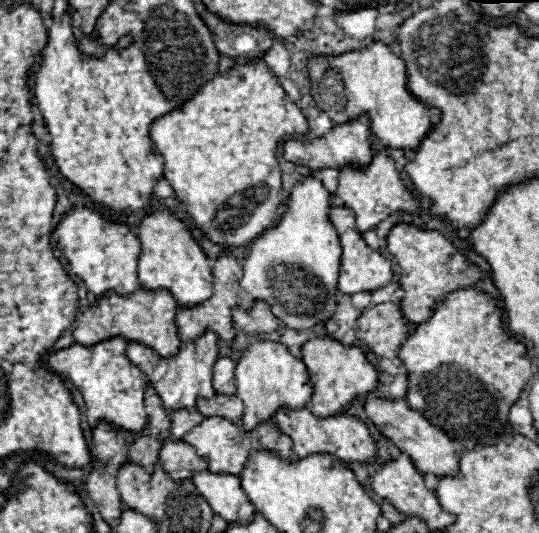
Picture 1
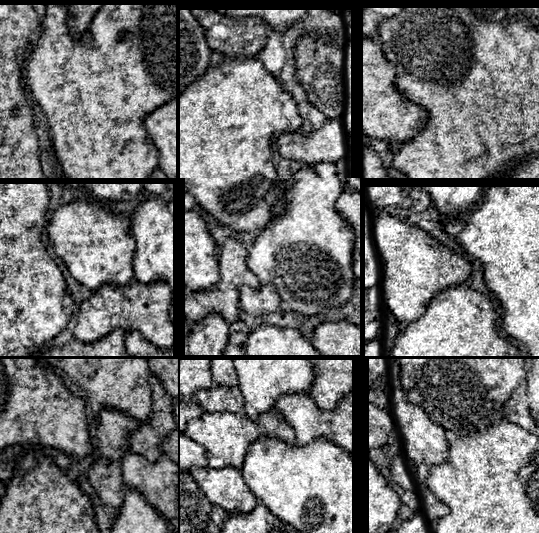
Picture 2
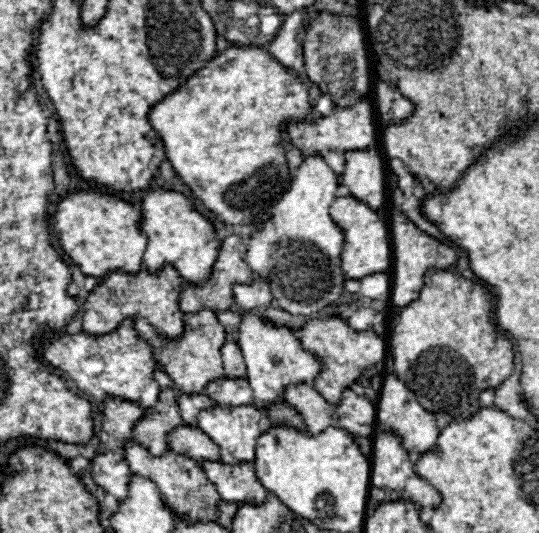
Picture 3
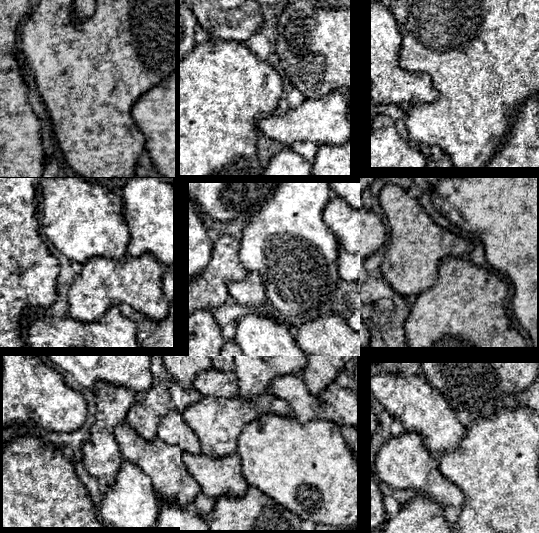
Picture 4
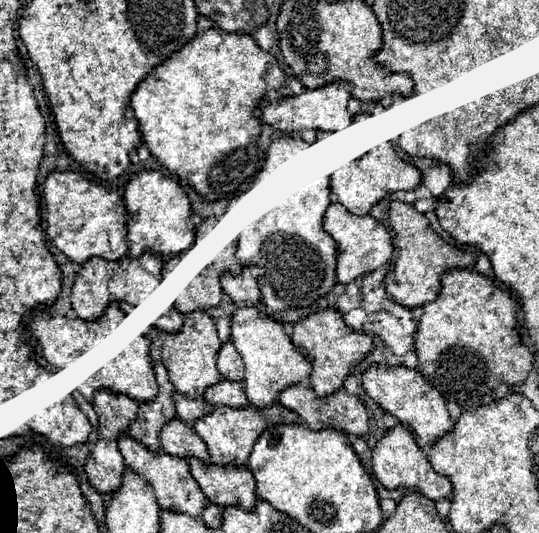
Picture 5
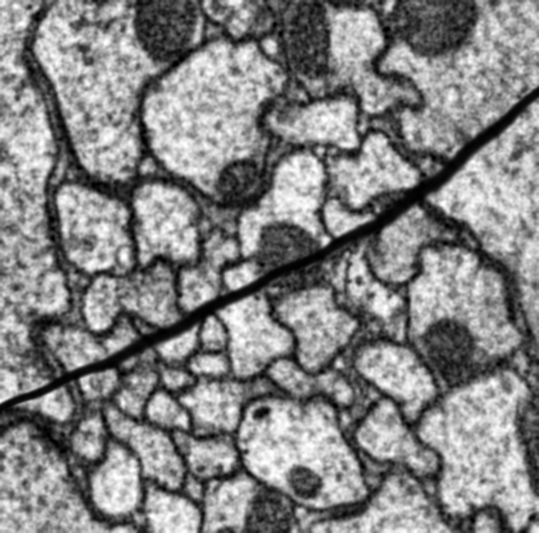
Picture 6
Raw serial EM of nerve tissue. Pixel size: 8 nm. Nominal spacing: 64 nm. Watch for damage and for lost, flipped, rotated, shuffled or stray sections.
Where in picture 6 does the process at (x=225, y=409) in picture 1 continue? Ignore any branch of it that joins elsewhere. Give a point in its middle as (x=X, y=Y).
(x=215, y=364)

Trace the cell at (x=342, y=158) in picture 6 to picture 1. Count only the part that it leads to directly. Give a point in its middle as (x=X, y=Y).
(x=375, y=192)

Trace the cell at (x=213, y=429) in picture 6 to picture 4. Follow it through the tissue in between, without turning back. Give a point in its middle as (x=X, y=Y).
(x=217, y=423)

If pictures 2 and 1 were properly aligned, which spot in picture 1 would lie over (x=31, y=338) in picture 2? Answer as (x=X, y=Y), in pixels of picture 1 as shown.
(x=34, y=338)

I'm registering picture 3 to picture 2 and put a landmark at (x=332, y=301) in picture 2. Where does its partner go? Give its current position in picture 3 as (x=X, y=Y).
(x=324, y=304)

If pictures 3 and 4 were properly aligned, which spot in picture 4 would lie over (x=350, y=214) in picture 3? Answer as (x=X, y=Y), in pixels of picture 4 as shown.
(x=343, y=218)

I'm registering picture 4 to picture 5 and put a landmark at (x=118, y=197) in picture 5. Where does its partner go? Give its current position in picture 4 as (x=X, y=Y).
(x=115, y=194)

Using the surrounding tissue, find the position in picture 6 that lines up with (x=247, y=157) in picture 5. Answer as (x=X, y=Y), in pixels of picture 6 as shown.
(x=257, y=173)

